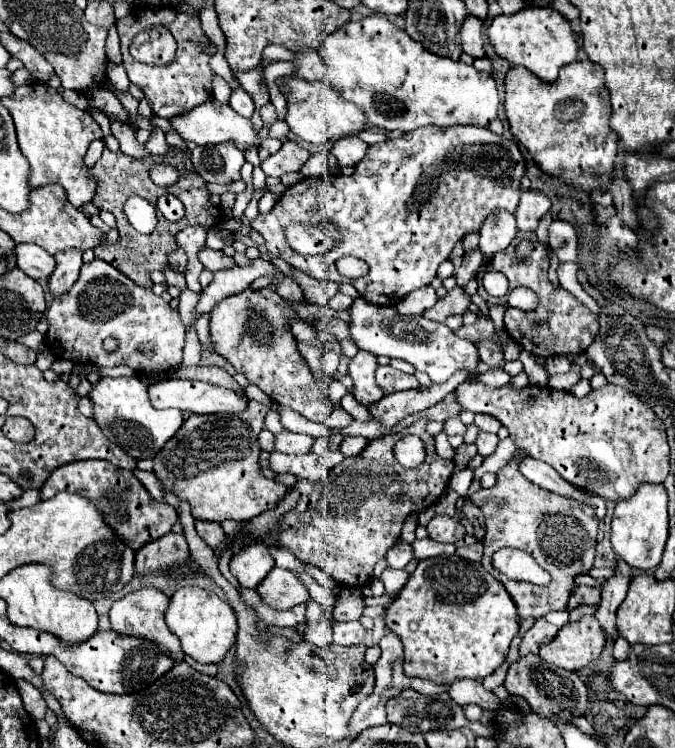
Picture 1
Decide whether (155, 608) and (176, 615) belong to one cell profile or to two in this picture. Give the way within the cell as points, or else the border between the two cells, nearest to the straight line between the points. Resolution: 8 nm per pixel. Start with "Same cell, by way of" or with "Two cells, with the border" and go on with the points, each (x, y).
Two cells, with the border (170, 598), (167, 611), (165, 612), (165, 622), (167, 623), (169, 630), (173, 634), (175, 634), (177, 638), (179, 638), (184, 655)

